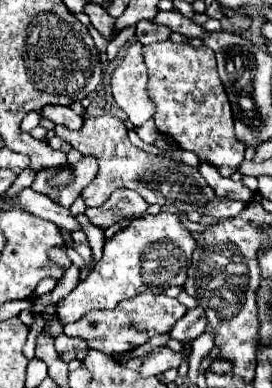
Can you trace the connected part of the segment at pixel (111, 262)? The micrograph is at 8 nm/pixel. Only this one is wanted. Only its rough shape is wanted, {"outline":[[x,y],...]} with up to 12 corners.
{"outline":[[174,213],[140,217],[58,303],[62,323],[184,285],[196,241]]}

